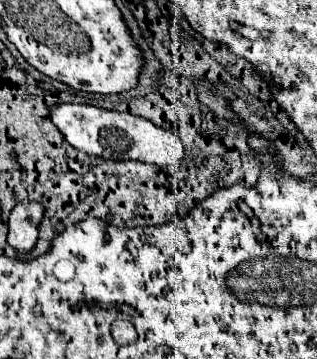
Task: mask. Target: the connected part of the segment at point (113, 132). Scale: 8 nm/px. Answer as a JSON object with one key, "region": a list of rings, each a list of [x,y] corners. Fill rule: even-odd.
{"region":[[[63,103],[51,107],[51,121],[57,125],[57,129],[65,135],[65,139],[75,149],[85,149],[85,153],[91,157],[103,157],[113,161],[135,159],[135,161],[167,167],[167,165],[179,165],[185,155],[183,143],[175,133],[129,113],[105,111],[93,105]]]}

